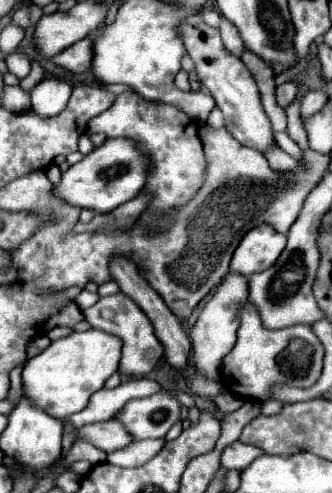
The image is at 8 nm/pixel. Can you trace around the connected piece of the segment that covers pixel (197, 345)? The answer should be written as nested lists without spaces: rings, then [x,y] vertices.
[[[228,273],[212,299],[204,305],[204,309],[198,315],[198,321],[190,329],[190,339],[192,339],[192,363],[200,375],[206,379],[218,381],[220,379],[220,369],[222,369],[222,359],[232,351],[236,343],[236,331],[238,331],[238,313],[242,305],[248,301],[248,279],[238,275],[238,273]]]

